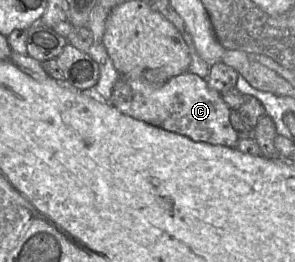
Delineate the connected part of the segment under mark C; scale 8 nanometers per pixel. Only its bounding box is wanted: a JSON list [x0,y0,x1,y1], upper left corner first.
[110,71,239,148]

